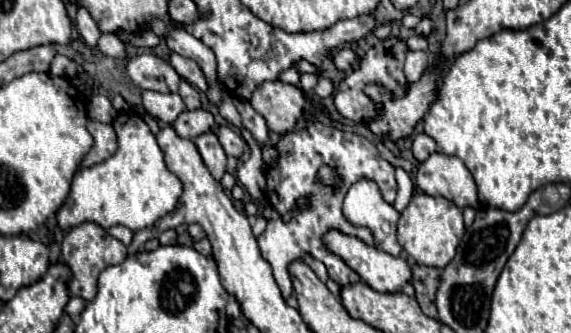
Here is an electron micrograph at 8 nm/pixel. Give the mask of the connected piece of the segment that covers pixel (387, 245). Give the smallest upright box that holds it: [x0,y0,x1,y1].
[343,178,401,256]

